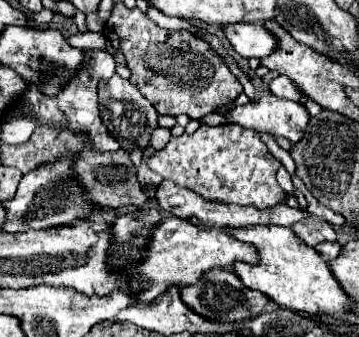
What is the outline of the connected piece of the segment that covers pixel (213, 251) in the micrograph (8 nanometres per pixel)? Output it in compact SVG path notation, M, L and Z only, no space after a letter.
M166 217L160 227L154 229L154 237L144 251L142 263L136 265L136 279L144 281L148 289L138 293L140 301L152 301L160 293L164 293L170 285L192 285L196 283L204 271L208 269L228 269L234 261L256 263L258 253L252 245L240 243L226 235L222 229L208 229L202 231L190 221L182 221L178 217Z

